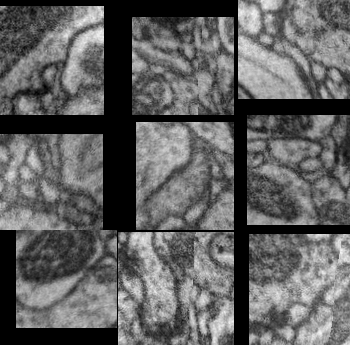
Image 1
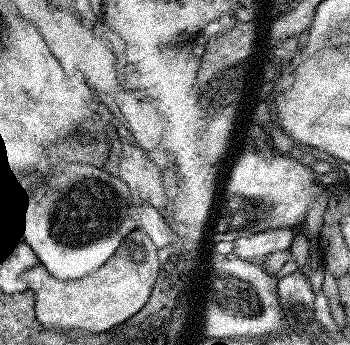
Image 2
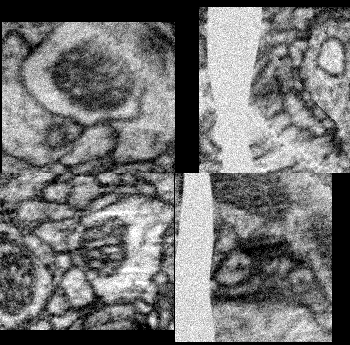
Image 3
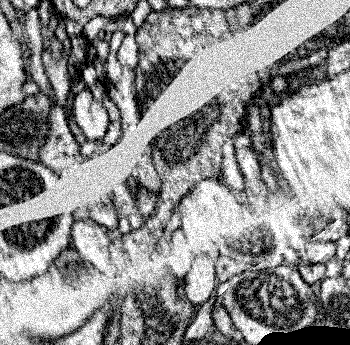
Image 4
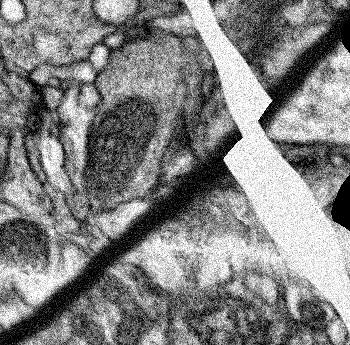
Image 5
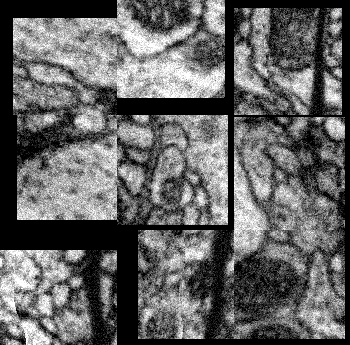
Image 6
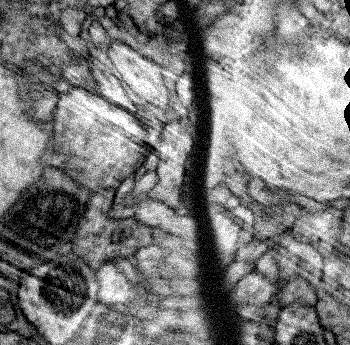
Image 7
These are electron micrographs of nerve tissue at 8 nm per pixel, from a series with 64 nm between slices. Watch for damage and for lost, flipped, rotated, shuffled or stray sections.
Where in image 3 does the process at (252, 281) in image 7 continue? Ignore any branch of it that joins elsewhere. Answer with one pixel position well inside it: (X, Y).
(75, 285)

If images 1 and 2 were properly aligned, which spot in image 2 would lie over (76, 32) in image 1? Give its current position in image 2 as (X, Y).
(319, 0)

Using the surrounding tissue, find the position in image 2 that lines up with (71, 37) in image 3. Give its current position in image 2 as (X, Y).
(39, 227)

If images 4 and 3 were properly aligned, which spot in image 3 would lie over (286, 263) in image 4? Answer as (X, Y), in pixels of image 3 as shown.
(52, 270)

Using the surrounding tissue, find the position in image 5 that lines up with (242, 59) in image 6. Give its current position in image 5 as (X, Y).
(54, 157)

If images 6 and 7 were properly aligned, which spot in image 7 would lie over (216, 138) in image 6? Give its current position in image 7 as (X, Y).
(349, 292)

